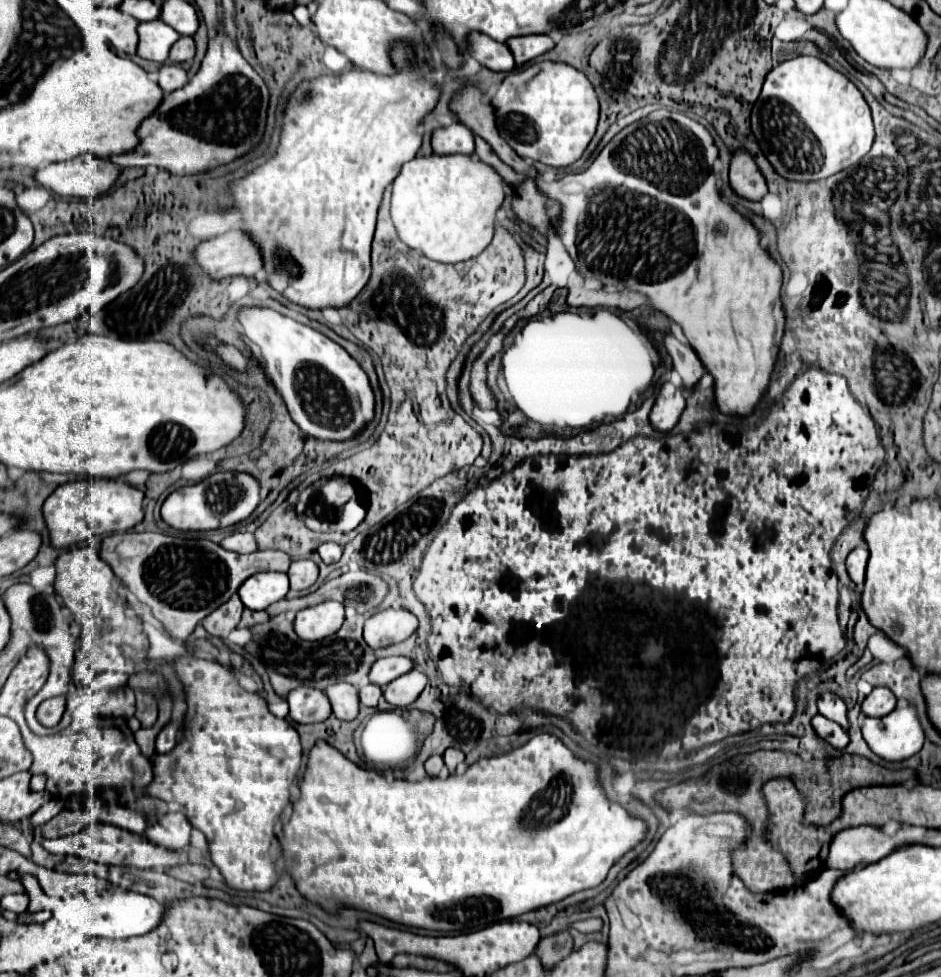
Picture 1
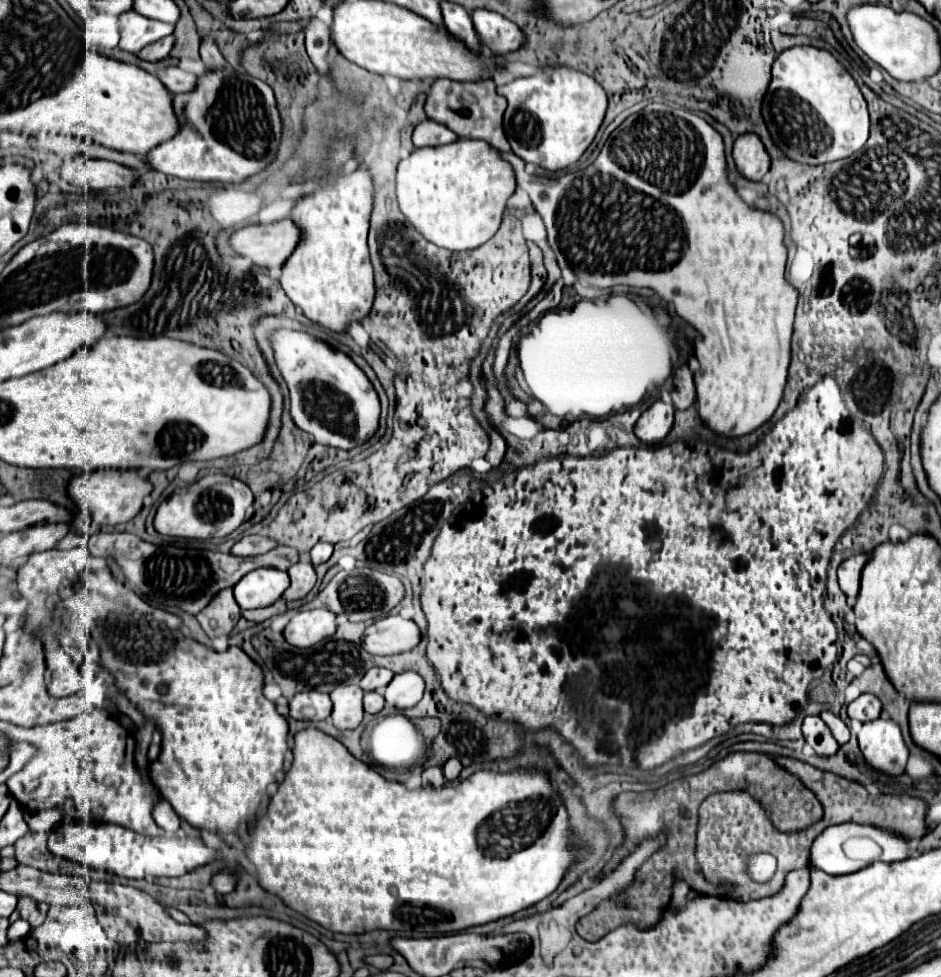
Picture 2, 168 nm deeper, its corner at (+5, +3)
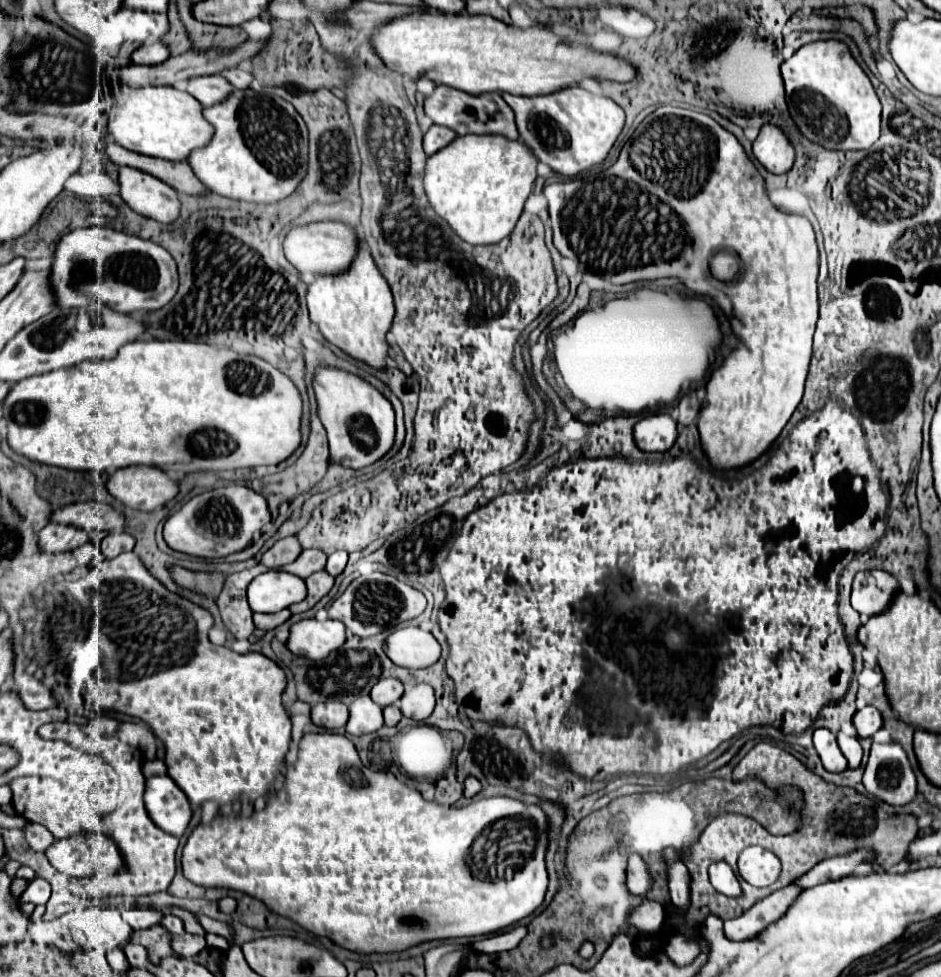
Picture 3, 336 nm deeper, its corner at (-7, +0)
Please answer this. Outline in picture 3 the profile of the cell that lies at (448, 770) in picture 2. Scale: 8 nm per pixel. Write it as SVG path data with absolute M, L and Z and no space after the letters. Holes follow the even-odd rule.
M468 776L463 783L463 796L472 798L482 790L482 785L477 778Z

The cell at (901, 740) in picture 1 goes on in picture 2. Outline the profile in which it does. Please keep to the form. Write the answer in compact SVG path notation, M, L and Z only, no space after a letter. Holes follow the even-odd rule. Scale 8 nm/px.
M879 717L863 723L859 731L859 749L871 769L889 777L899 777L905 773L909 751L895 721Z

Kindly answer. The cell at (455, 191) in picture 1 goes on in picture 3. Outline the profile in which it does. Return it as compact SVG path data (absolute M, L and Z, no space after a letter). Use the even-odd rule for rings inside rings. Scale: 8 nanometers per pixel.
M475 134L457 136L457 140L453 140L447 148L427 158L423 188L435 214L441 220L445 220L463 242L475 246L497 244L511 234L521 216L523 204L533 190L535 166L537 166L535 156L531 156L531 152L523 146L521 140L507 140L503 136L475 136Z

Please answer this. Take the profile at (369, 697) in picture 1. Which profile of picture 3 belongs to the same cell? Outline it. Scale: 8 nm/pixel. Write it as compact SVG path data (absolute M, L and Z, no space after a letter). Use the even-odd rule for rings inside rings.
M391 704L383 708L383 716L385 716L385 726L395 726L401 720L401 710L395 704Z

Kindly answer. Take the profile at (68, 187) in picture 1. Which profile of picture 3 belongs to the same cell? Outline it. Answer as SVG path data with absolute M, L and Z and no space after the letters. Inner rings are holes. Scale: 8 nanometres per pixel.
M135 168L117 170L121 198L141 216L173 222L179 216L179 194L159 178Z

